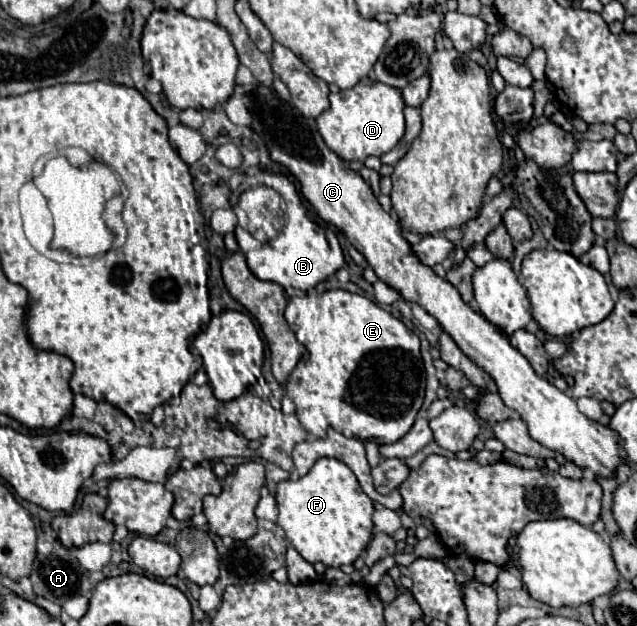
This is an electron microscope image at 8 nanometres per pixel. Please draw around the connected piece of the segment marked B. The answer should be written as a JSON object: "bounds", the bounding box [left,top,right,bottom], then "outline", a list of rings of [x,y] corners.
{"bounds":[236,171,344,291],"outline":[[[260,171],[256,177],[246,177],[246,181],[240,187],[244,191],[244,189],[250,189],[254,185],[268,185],[268,187],[272,187],[274,191],[278,191],[282,195],[282,199],[288,205],[288,219],[286,219],[284,231],[280,235],[276,235],[274,239],[266,241],[266,243],[254,241],[242,227],[236,229],[236,237],[238,237],[240,249],[244,251],[244,255],[248,259],[250,271],[258,279],[274,281],[274,283],[282,285],[284,289],[292,287],[292,289],[306,291],[306,289],[316,287],[318,283],[326,281],[330,275],[334,275],[338,269],[344,267],[344,255],[332,255],[332,249],[330,249],[328,239],[324,235],[324,229],[308,217],[306,207],[300,201],[300,195],[298,195],[296,187],[294,187],[294,183],[286,175]]]}

